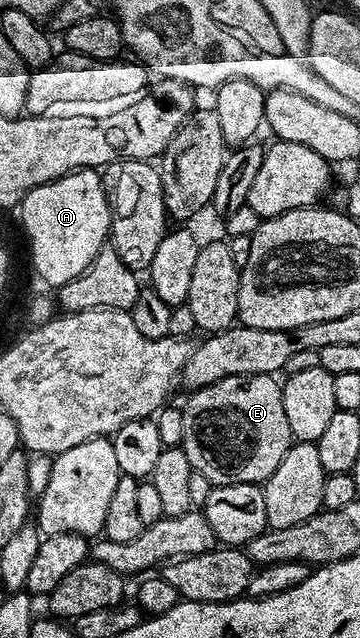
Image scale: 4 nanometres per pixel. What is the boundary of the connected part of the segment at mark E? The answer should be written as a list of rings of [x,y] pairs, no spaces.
[[[276,375],[267,376],[225,376],[219,382],[208,384],[205,388],[196,389],[192,393],[193,396],[181,408],[183,416],[183,438],[180,447],[184,448],[187,454],[187,462],[191,462],[194,472],[203,474],[204,478],[210,480],[213,486],[222,484],[255,484],[264,485],[265,481],[271,478],[271,474],[275,474],[275,470],[279,470],[279,462],[283,462],[283,458],[287,454],[287,450],[293,447],[295,441],[291,434],[291,426],[287,426],[287,414],[283,411],[283,394],[281,393],[281,384]]]

